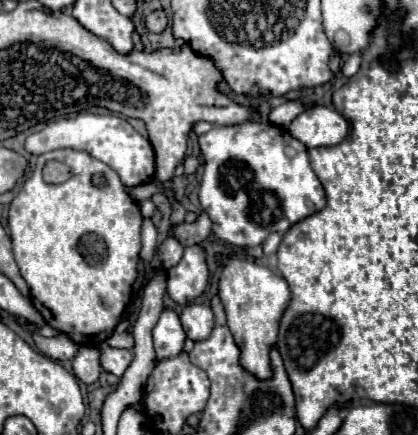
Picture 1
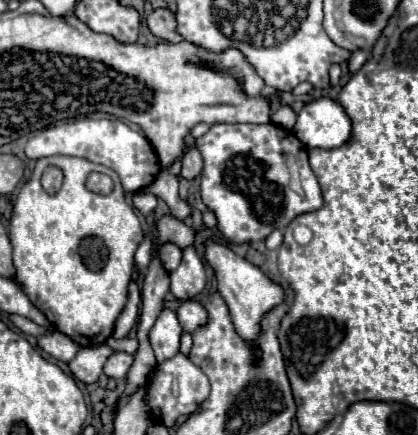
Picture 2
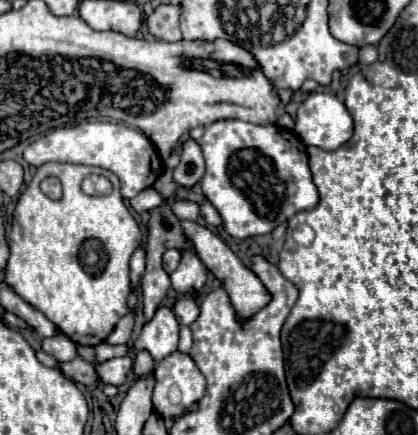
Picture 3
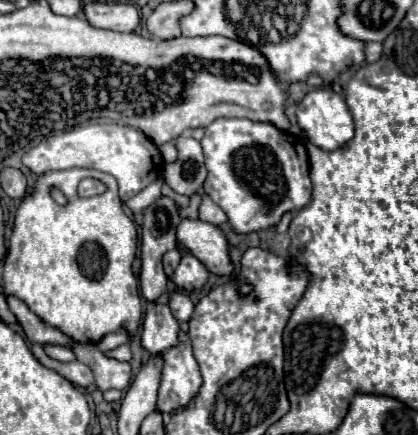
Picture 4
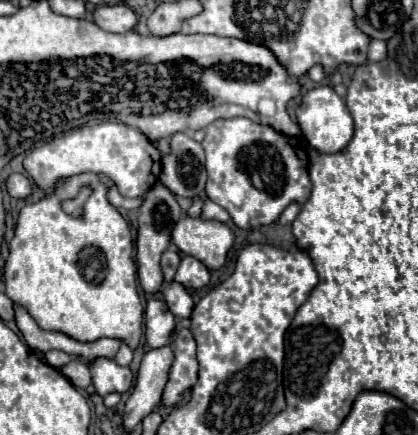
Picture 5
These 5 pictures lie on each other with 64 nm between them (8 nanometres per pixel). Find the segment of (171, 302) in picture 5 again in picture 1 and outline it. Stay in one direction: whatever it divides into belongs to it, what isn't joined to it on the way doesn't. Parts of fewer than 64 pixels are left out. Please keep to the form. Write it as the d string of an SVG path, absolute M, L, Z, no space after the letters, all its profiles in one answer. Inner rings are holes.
M188 304L182 314L180 322L184 324L184 332L188 334L190 340L204 340L208 338L212 326L214 326L214 314L210 306L204 304Z

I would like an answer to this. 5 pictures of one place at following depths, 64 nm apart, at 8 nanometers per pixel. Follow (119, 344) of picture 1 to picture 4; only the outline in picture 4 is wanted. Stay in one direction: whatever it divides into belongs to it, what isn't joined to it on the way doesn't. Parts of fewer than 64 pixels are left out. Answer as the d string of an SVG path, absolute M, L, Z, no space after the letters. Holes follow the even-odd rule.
M150 302L142 324L142 346L150 354L164 354L178 342L178 320L166 304Z

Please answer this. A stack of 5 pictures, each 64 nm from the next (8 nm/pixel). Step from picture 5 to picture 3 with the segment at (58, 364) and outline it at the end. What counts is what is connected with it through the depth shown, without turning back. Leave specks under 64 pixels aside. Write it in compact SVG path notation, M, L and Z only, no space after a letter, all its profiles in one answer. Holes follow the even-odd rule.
M60 334L60 336L56 336L56 338L46 338L46 340L42 342L42 350L44 350L46 354L54 356L58 362L74 360L74 358L78 356L74 348L76 348L74 342L72 342L68 336L64 336L64 334Z

